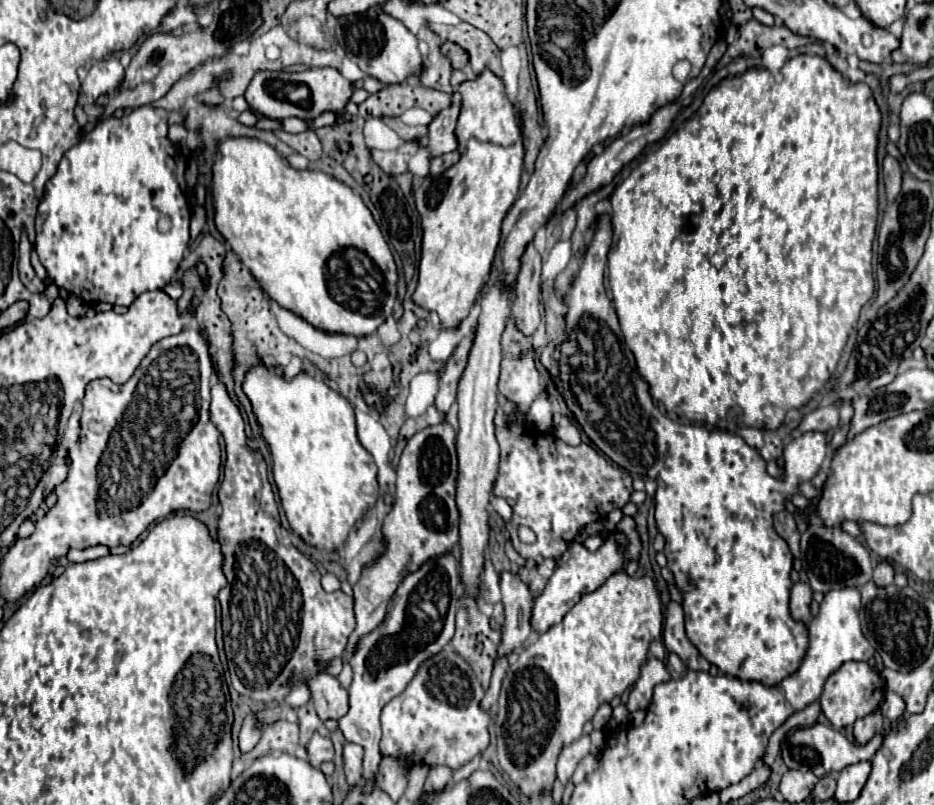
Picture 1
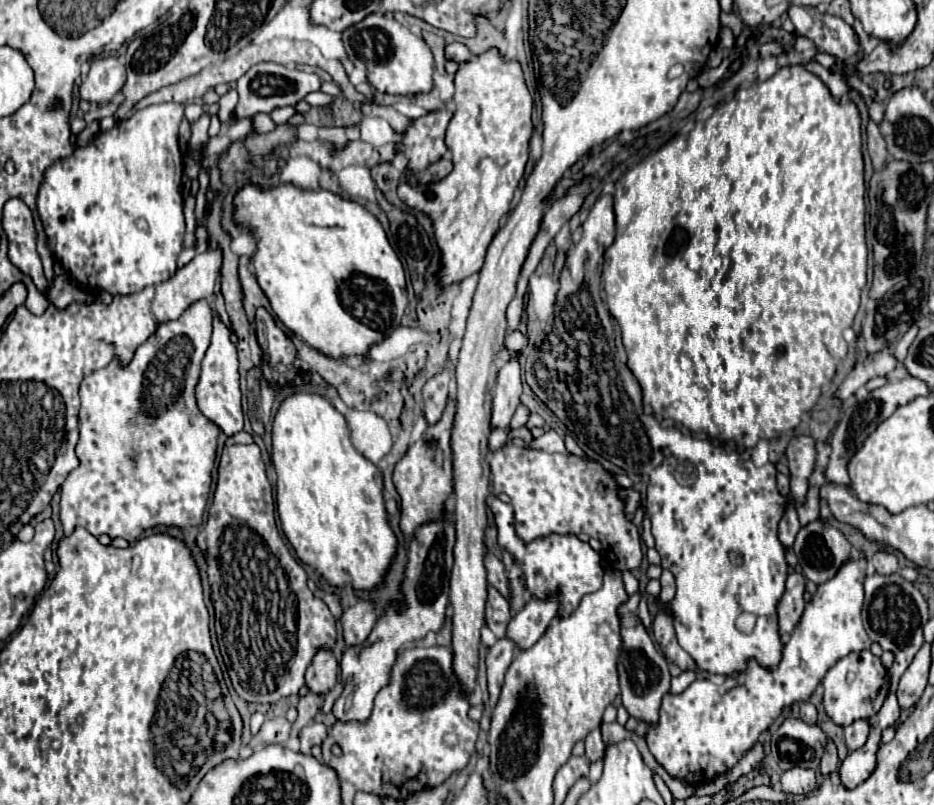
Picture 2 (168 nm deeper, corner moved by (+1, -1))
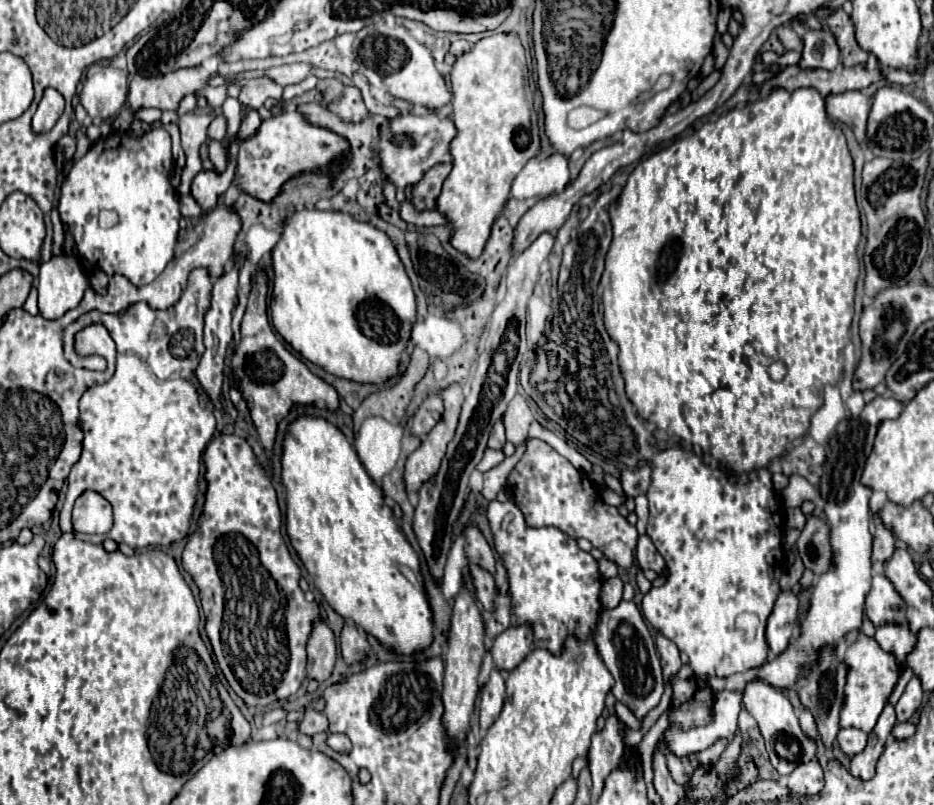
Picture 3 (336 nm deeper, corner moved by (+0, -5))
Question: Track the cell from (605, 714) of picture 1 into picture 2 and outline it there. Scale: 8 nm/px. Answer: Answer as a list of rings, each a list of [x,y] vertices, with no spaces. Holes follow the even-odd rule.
[[[600,728],[592,730],[592,732],[586,736],[584,746],[586,746],[586,754],[584,754],[584,756],[586,756],[586,760],[588,760],[588,762],[596,762],[596,760],[600,760],[600,758],[604,756],[606,746],[604,746],[604,742],[602,742]]]

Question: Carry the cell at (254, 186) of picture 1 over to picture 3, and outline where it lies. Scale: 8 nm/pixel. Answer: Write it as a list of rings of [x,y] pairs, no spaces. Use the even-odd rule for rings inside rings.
[[[295,210],[291,216],[285,218],[283,224],[283,232],[281,232],[281,240],[275,244],[273,252],[271,252],[271,260],[273,260],[273,294],[271,294],[271,320],[275,330],[297,350],[301,352],[303,358],[311,360],[313,364],[325,368],[329,374],[335,374],[339,378],[347,378],[347,380],[355,380],[355,382],[373,382],[373,384],[381,384],[385,382],[389,376],[393,376],[397,372],[399,366],[399,358],[405,350],[405,344],[409,340],[411,334],[411,326],[415,322],[415,294],[409,282],[409,276],[405,274],[405,268],[397,256],[395,246],[391,244],[389,236],[385,232],[381,232],[379,228],[375,228],[369,222],[359,222],[355,220],[351,214],[347,212],[339,212],[339,210]]]

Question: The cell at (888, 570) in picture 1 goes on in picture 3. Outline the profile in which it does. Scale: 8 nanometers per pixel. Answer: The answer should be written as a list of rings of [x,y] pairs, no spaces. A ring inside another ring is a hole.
[[[875,516],[875,536],[873,536],[873,562],[889,562],[895,552],[895,536],[887,530]]]

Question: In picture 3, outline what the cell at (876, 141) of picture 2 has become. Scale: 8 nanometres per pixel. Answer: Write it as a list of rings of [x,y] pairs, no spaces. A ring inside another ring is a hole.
[[[843,92],[843,94],[835,94],[835,96],[831,94],[825,98],[827,114],[833,120],[853,126],[853,132],[861,146],[865,146],[867,116],[871,110],[871,104],[867,106],[867,102],[869,102],[869,98],[863,96],[861,92]]]

